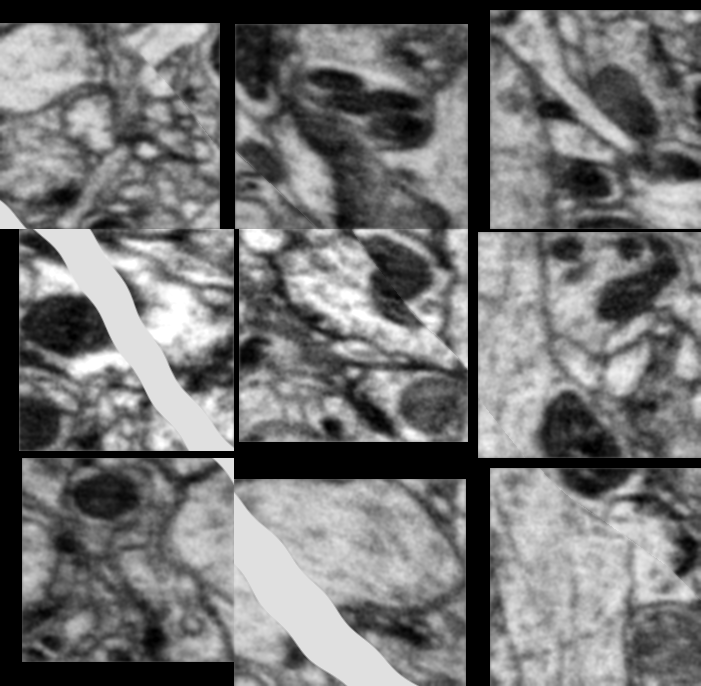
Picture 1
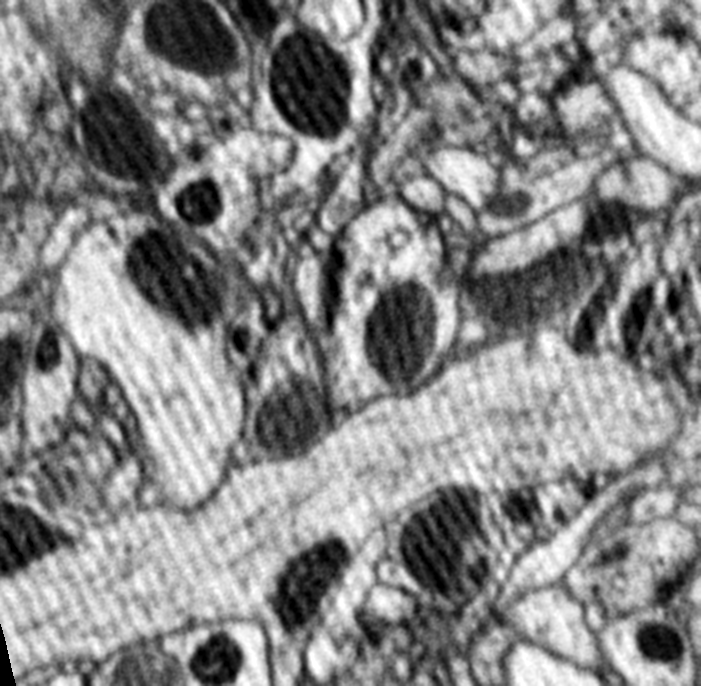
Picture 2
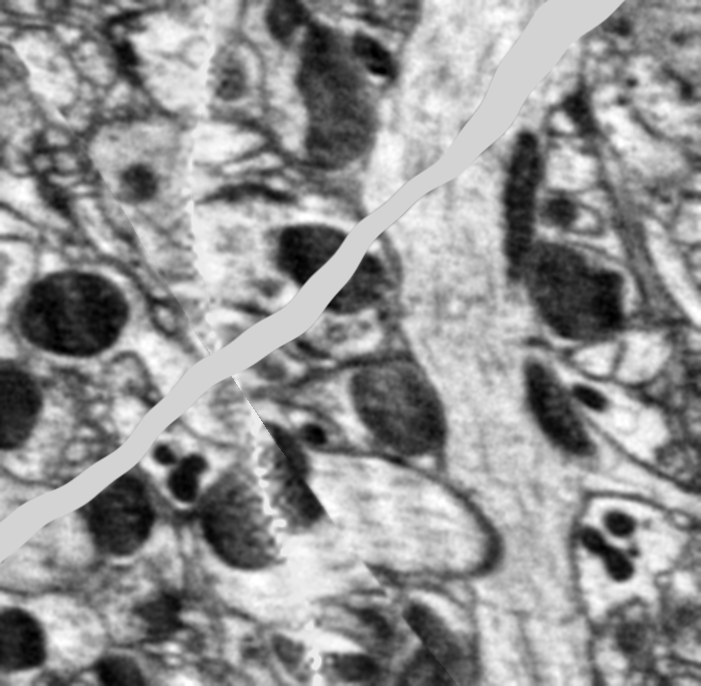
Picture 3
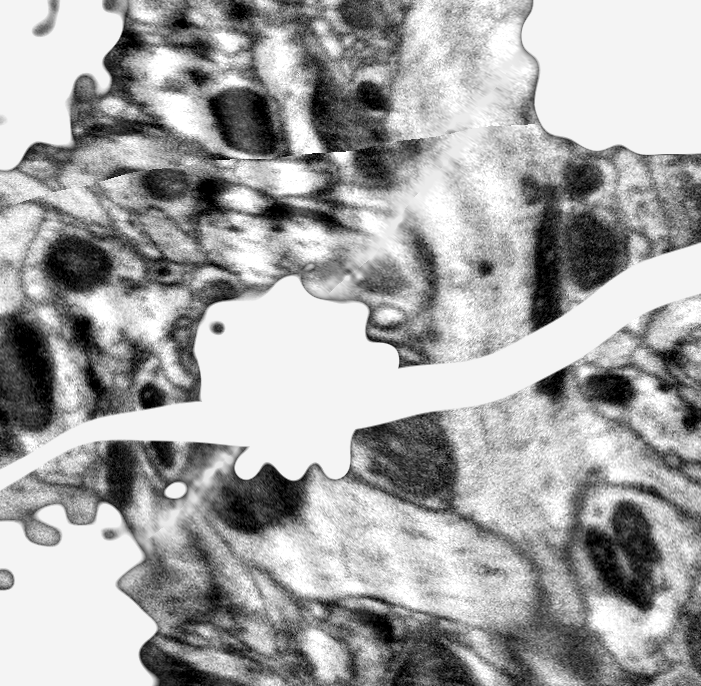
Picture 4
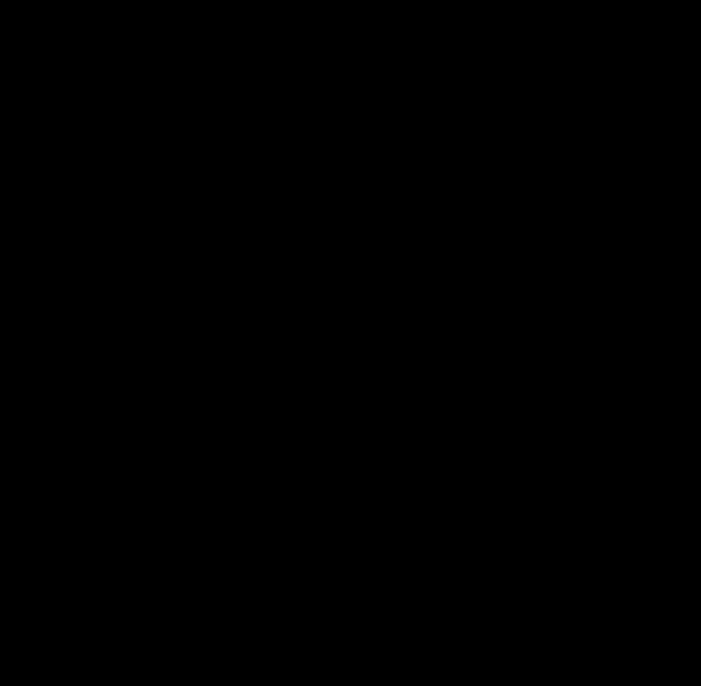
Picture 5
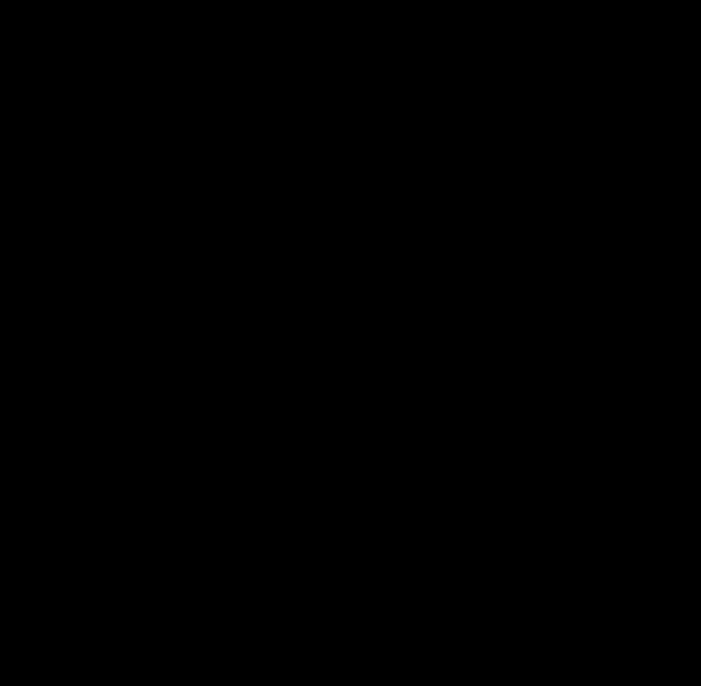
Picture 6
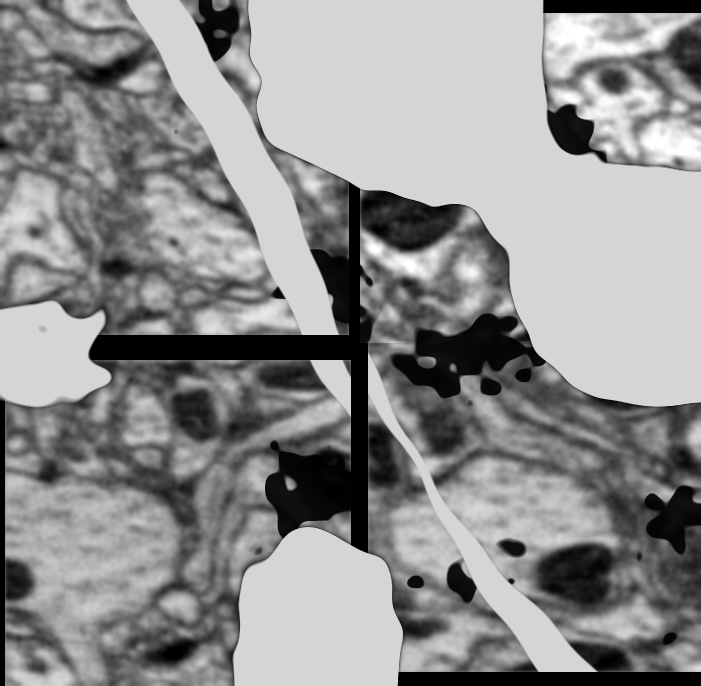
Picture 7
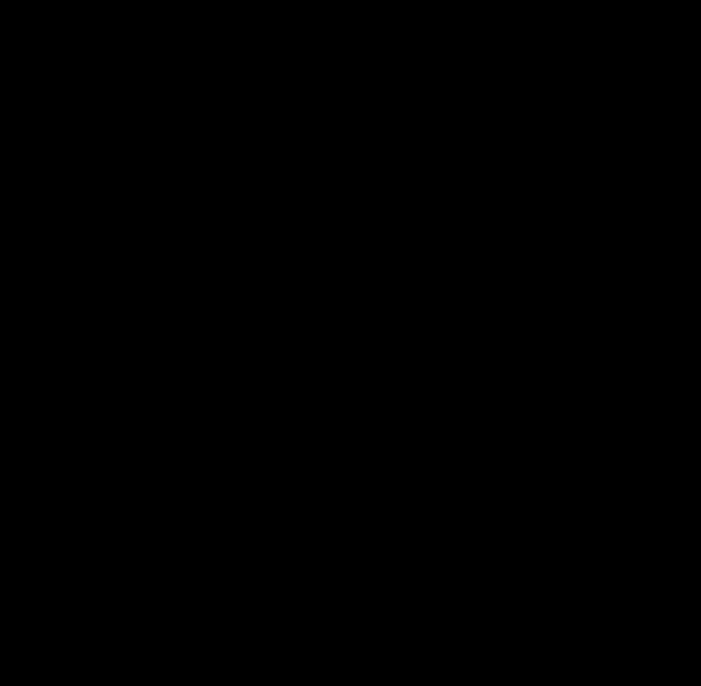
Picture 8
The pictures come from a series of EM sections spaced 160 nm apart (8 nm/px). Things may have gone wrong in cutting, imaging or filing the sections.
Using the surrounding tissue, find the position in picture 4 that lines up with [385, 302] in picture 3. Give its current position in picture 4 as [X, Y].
[420, 306]

